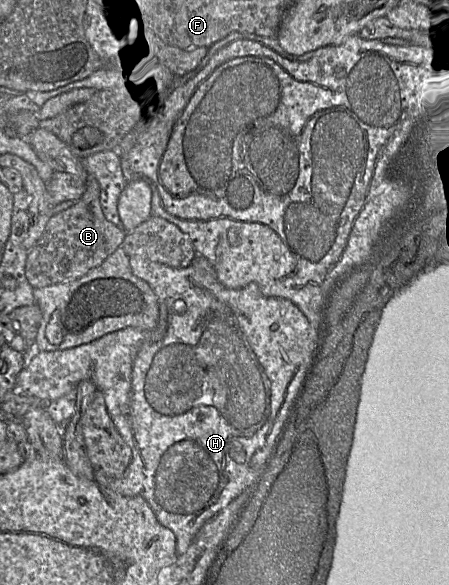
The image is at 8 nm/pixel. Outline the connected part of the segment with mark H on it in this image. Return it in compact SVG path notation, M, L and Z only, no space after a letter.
M130 257L132 272L146 281L154 291L159 303L159 320L153 330L128 327L107 334L92 342L70 349L57 351L40 351L18 374L16 386L19 391L39 398L43 403L52 402L75 389L82 380L95 383L105 398L108 413L115 427L132 450L132 460L121 478L108 477L103 471L94 469L95 481L117 494L123 496L140 496L148 503L161 525L170 529L176 538L177 557L189 548L200 528L244 490L252 489L260 478L272 454L277 439L283 429L288 412L297 398L303 381L310 367L311 360L318 348L314 329L302 311L290 300L268 297L261 293L255 283L238 289L222 285L217 275L207 274L203 269L175 268L146 257Z

